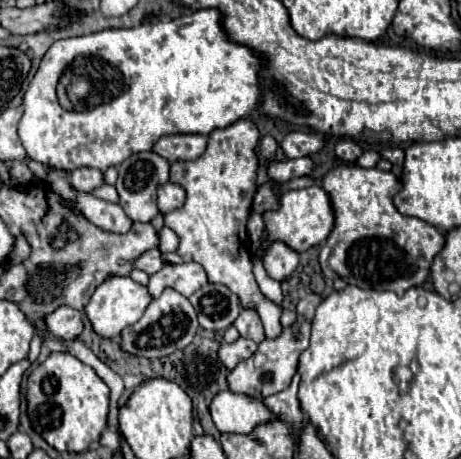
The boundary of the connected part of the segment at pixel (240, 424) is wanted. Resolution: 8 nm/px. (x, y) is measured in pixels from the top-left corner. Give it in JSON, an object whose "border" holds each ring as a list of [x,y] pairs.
{"border":[[[221,390],[211,402],[211,416],[219,432],[229,434],[251,434],[257,426],[279,420],[263,398],[249,394],[235,394],[231,390]]]}

